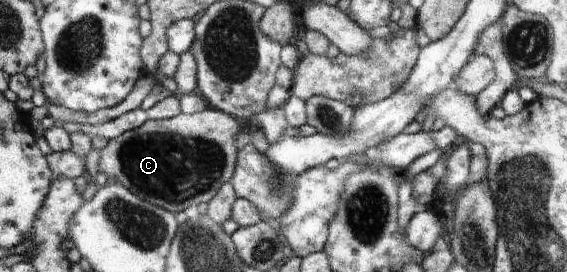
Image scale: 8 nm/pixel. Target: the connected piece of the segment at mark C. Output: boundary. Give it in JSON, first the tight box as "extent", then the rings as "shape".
{"extent":[99,107,245,214],"shape":[[[211,107],[200,113],[181,113],[164,120],[148,120],[139,128],[108,140],[108,144],[101,150],[99,170],[106,176],[114,178],[116,183],[120,183],[145,202],[164,208],[172,214],[192,212],[202,209],[208,202],[213,201],[221,191],[221,187],[233,179],[240,153],[236,137],[244,130],[245,123],[240,119]]]}

